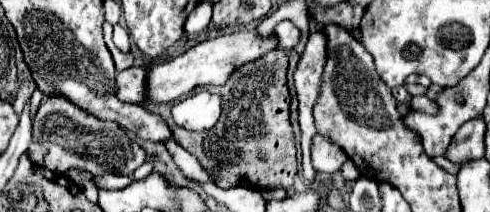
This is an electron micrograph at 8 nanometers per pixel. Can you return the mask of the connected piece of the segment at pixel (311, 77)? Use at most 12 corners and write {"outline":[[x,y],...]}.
{"outline":[[310,35],[294,71],[302,171],[316,180],[310,153],[316,133],[312,105],[320,87],[326,37]]}

